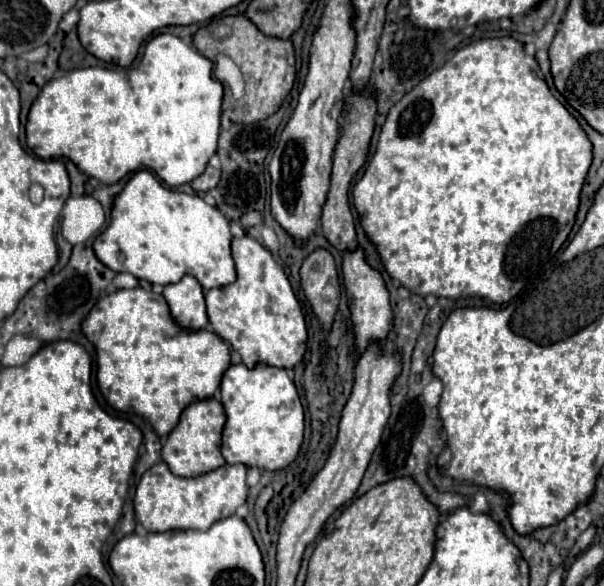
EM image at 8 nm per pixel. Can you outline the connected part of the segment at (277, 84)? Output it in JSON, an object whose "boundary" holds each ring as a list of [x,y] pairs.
{"boundary":[[[220,16],[206,26],[200,26],[194,34],[194,48],[206,56],[208,60],[214,60],[216,54],[230,56],[242,70],[244,82],[246,82],[246,94],[244,98],[236,100],[232,98],[230,88],[224,88],[224,102],[222,112],[238,124],[252,124],[266,120],[272,116],[288,92],[292,90],[294,78],[296,78],[296,60],[294,60],[294,48],[290,40],[272,38],[262,34],[246,16]]]}

